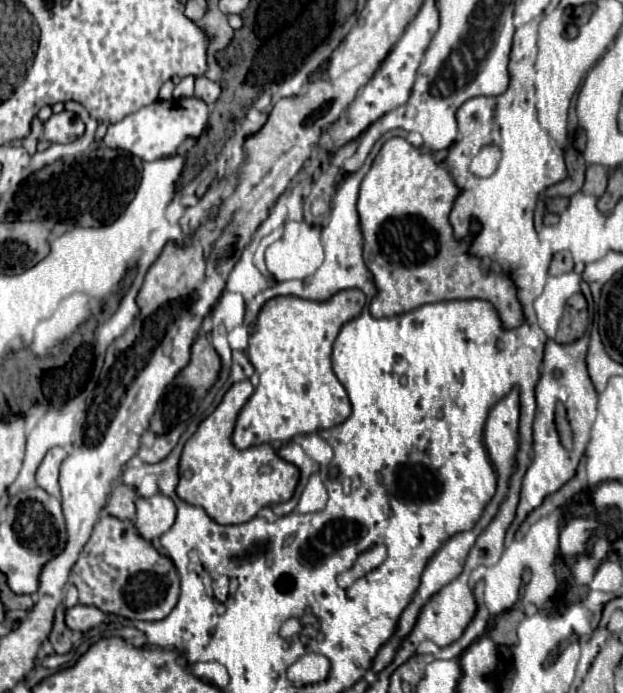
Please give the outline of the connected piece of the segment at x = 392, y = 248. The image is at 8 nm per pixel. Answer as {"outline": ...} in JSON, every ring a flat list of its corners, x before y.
{"outline":[[404,138,384,142,360,184,356,204,364,236,364,264,376,284,376,296,370,302,374,318,404,314,432,302,480,298,496,308,502,328,516,328,524,322,512,280,502,272,482,272,480,260,466,254,470,240,454,240,448,212,456,196,458,188,450,172,428,152,410,146]]}

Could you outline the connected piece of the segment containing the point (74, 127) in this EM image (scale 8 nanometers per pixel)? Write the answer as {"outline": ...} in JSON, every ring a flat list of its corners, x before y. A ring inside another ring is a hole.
{"outline":[[74,112,52,114,48,122,44,122,44,138,48,142,72,142,84,134,82,120]]}

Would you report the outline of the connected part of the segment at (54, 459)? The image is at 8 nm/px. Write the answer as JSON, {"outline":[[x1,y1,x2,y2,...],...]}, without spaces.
{"outline":[[52,448,46,452,42,464,36,470,36,482,40,488,44,488,48,494,52,496,60,496,60,488,58,488,58,468,62,464,62,460,66,458,66,450,64,448]]}

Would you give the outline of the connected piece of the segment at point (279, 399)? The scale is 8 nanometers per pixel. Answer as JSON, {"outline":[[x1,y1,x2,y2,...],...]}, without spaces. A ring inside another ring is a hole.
{"outline":[[340,290,322,302,306,300,306,298,298,298,298,296,276,296,276,298,270,298,262,306,258,320,252,324,254,328,248,336,248,348,244,350,244,354,248,356,250,364,254,366,260,382,236,418,236,426,234,426,234,434,232,434,232,444,236,448,242,450,248,446,258,446,258,444,274,442,274,440,288,442,294,436,314,434,318,430,332,428,332,426,340,424,344,418,348,418,350,400,346,396,344,386,338,382,336,374,332,372,330,354,332,354,332,344,334,344,342,324,356,318,360,314,364,302,366,302,366,298,360,290]]}

